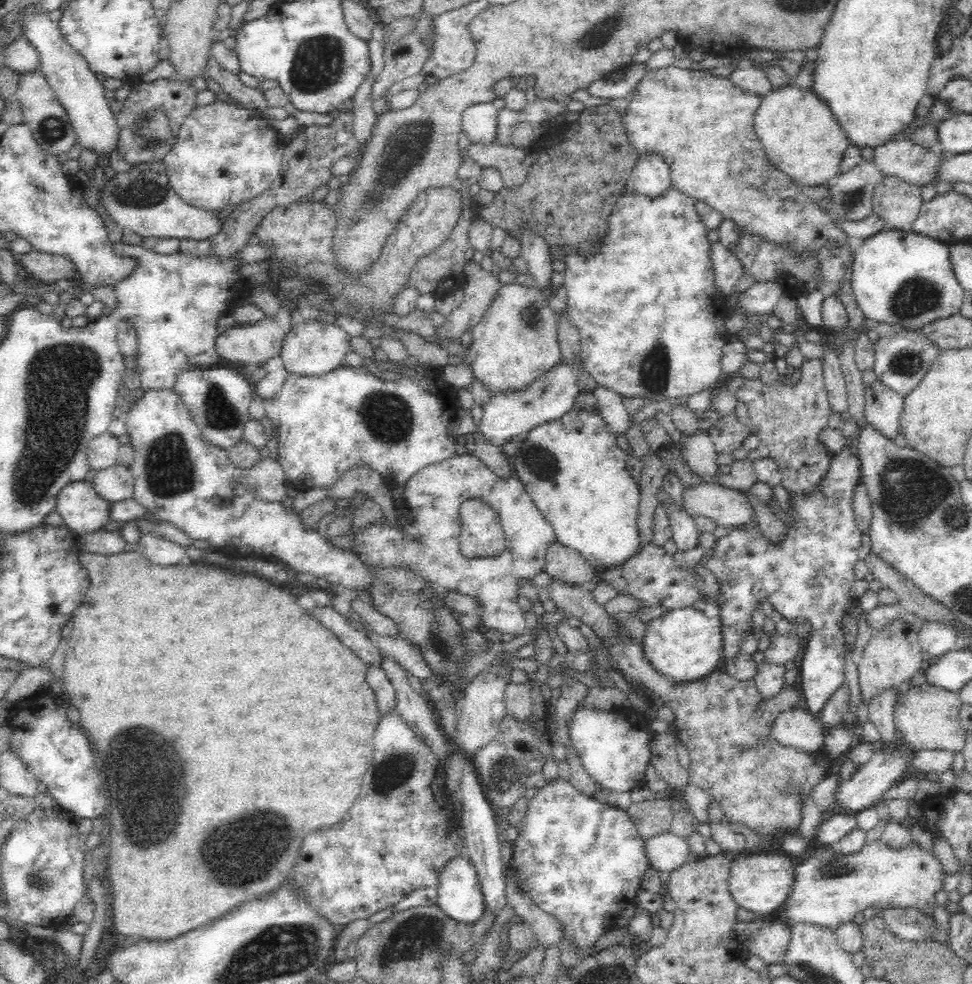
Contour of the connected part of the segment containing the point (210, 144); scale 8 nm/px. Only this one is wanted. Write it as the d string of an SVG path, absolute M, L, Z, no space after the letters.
M216 99L214 102L210 104L206 104L203 106L196 106L190 111L190 114L182 121L182 126L180 126L179 134L175 139L175 144L170 149L170 152L167 152L164 155L163 163L165 164L165 173L168 175L168 180L170 181L170 185L172 188L186 203L200 205L200 207L204 207L206 209L212 209L212 211L220 211L228 205L238 205L240 203L249 201L251 198L255 196L261 195L266 188L270 187L272 181L275 178L278 178L281 174L281 160L283 157L283 152L286 148L286 140L282 137L280 133L278 133L274 128L270 127L270 125L262 118L254 117L251 112L246 109L246 107L242 107L240 103L234 103L232 101L223 101Z

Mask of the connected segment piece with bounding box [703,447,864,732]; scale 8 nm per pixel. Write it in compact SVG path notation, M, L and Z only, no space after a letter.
M846 447L846 448L844 448L844 450L840 450L840 452L838 452L838 453L834 453L834 456L830 462L830 466L831 466L831 468L830 468L829 474L827 474L827 476L825 477L825 480L823 481L823 488L815 496L809 497L808 499L804 499L804 497L802 499L800 499L800 497L798 499L794 499L794 497L792 497L792 502L795 502L795 513L796 513L796 516L794 516L794 518L792 518L792 521L794 521L793 528L792 527L790 528L791 532L789 533L789 536L779 546L774 546L774 545L772 545L772 543L768 543L768 541L766 541L766 539L764 539L764 537L762 537L762 535L760 535L758 527L752 526L752 528L748 528L749 529L748 531L744 531L743 528L734 528L731 530L731 532L728 535L725 535L723 538L720 538L715 542L716 545L713 548L714 550L712 550L712 557L708 558L708 560L703 561L703 563L705 564L705 567L709 570L710 573L714 574L714 576L717 578L717 580L720 584L720 594L718 594L714 598L716 600L717 605L720 607L720 618L722 620L722 635L724 635L724 654L722 654L721 664L724 664L726 659L732 658L734 655L740 654L739 642L740 642L741 636L745 633L745 630L750 626L750 622L752 622L752 614L754 611L757 610L757 607L759 607L762 600L768 600L768 602L774 607L774 611L777 611L784 619L786 619L788 621L802 622L802 621L806 620L807 622L810 623L810 626L812 626L812 631L810 632L810 635L808 636L808 642L806 644L806 650L804 652L804 656L802 656L802 662L801 662L799 674L801 676L801 682L802 682L804 696L806 699L806 704L807 704L808 710L810 712L813 712L816 714L817 721L818 721L818 723L820 723L820 725L823 729L823 732L827 729L827 727L823 726L823 724L821 724L821 722L819 722L819 714L822 712L822 708L824 708L824 706L826 706L826 703L828 702L829 697L831 697L834 694L834 691L840 685L846 684L845 677L844 677L844 672L845 672L844 658L846 658L845 657L845 655L846 655L846 641L844 640L844 633L843 633L843 627L842 627L843 617L846 613L848 613L848 614L852 615L852 617L856 618L862 612L864 612L864 609L860 608L860 606L858 606L858 602L856 601L856 597L853 595L853 593L851 591L851 586L856 581L856 576L854 573L854 566L856 565L857 561L861 557L859 554L859 551L861 549L861 538L862 538L861 535L862 534L860 533L860 531L858 531L857 524L855 523L855 515L853 512L853 503L854 503L855 493L857 492L857 489L863 484L862 461L860 461L860 457L858 457L858 453L857 453L855 447Z

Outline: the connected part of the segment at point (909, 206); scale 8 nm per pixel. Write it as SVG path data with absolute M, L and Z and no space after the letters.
M886 175L875 188L874 214L888 221L892 229L911 230L911 222L918 214L923 200L920 186L898 176Z

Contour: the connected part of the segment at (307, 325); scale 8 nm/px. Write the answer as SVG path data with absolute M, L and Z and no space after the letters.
M313 315L304 322L298 322L282 344L280 358L283 365L294 375L319 375L340 367L351 351L350 338L342 326L338 326L335 321L325 321Z

